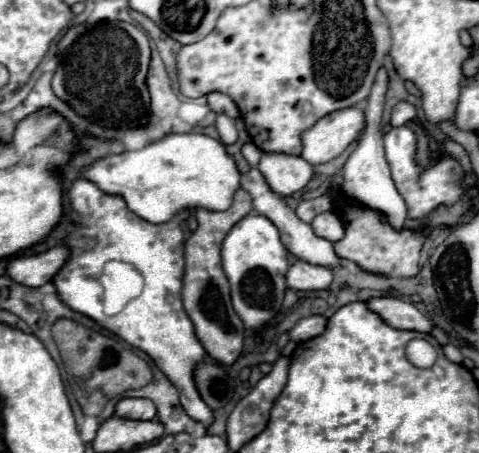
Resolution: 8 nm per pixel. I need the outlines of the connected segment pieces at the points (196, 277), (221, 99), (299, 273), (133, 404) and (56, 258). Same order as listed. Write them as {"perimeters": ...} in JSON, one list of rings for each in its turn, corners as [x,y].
{"perimeters":[[[[237,190],[231,208],[225,212],[209,212],[205,208],[199,208],[197,210],[199,226],[185,242],[185,276],[183,276],[183,290],[181,290],[183,308],[189,320],[193,322],[195,336],[205,348],[205,352],[223,366],[231,366],[239,358],[243,350],[245,328],[231,306],[229,280],[221,268],[219,252],[221,252],[221,242],[225,240],[229,230],[239,220],[243,220],[251,210],[253,210],[251,196],[245,190]]],[[[211,92],[211,94],[207,96],[207,102],[209,102],[209,106],[211,106],[213,112],[217,112],[217,114],[227,114],[227,116],[233,118],[233,120],[239,118],[239,108],[233,104],[233,100],[231,100],[229,96],[219,94],[219,92]]],[[[297,260],[287,272],[287,286],[295,290],[327,290],[333,282],[333,272],[329,268],[313,266]]],[[[121,398],[115,406],[115,414],[131,420],[153,420],[157,408],[147,398]]],[[[59,244],[43,254],[19,256],[7,264],[7,276],[19,284],[39,288],[53,280],[53,276],[65,266],[71,252],[67,244]]]]}

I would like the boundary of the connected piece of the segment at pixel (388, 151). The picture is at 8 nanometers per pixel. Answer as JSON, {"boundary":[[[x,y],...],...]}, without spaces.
{"boundary":[[[405,126],[391,128],[391,132],[385,134],[385,156],[387,156],[389,168],[391,168],[393,180],[399,188],[401,196],[407,202],[407,210],[409,210],[411,218],[423,218],[437,204],[451,206],[461,198],[461,194],[463,194],[463,188],[459,186],[461,172],[463,172],[461,166],[451,158],[441,158],[435,166],[421,170],[413,160],[415,158],[415,134],[413,134],[413,130],[409,130]]]}

